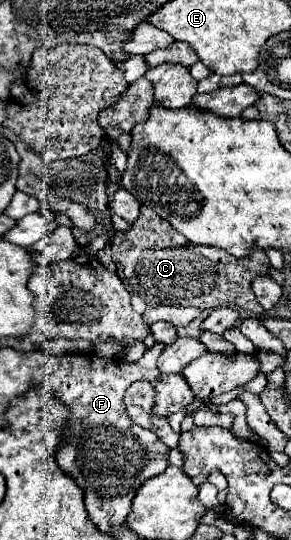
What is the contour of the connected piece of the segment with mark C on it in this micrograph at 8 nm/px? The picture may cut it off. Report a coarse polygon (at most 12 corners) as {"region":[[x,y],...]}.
{"region":[[151,207],[113,233],[113,261],[147,305],[263,311],[239,261],[193,245]]}

